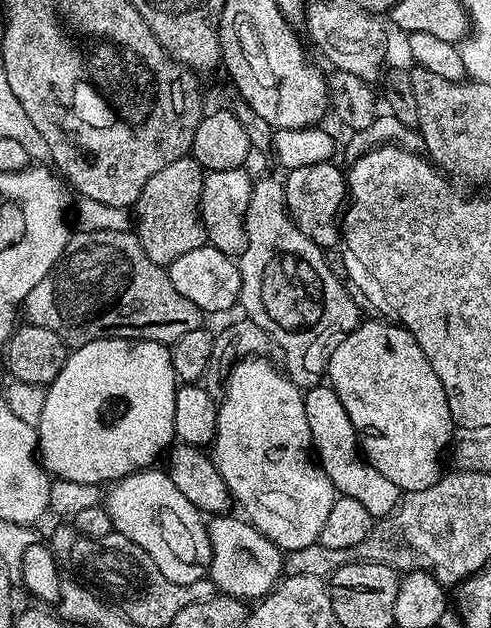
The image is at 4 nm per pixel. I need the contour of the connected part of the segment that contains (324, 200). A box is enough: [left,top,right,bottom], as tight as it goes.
[284,160,347,248]

